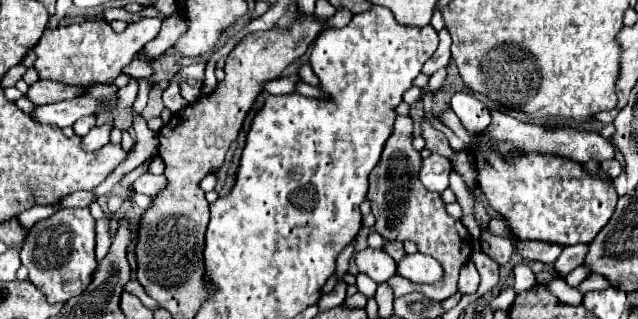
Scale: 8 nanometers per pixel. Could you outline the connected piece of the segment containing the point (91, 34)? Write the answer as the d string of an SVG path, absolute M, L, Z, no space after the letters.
M145 17L137 23L129 23L125 31L115 33L105 21L83 21L67 27L45 29L43 37L35 45L35 71L39 79L59 81L65 85L91 85L91 83L109 83L121 75L123 67L145 47L147 41L155 39L161 29L161 19Z

